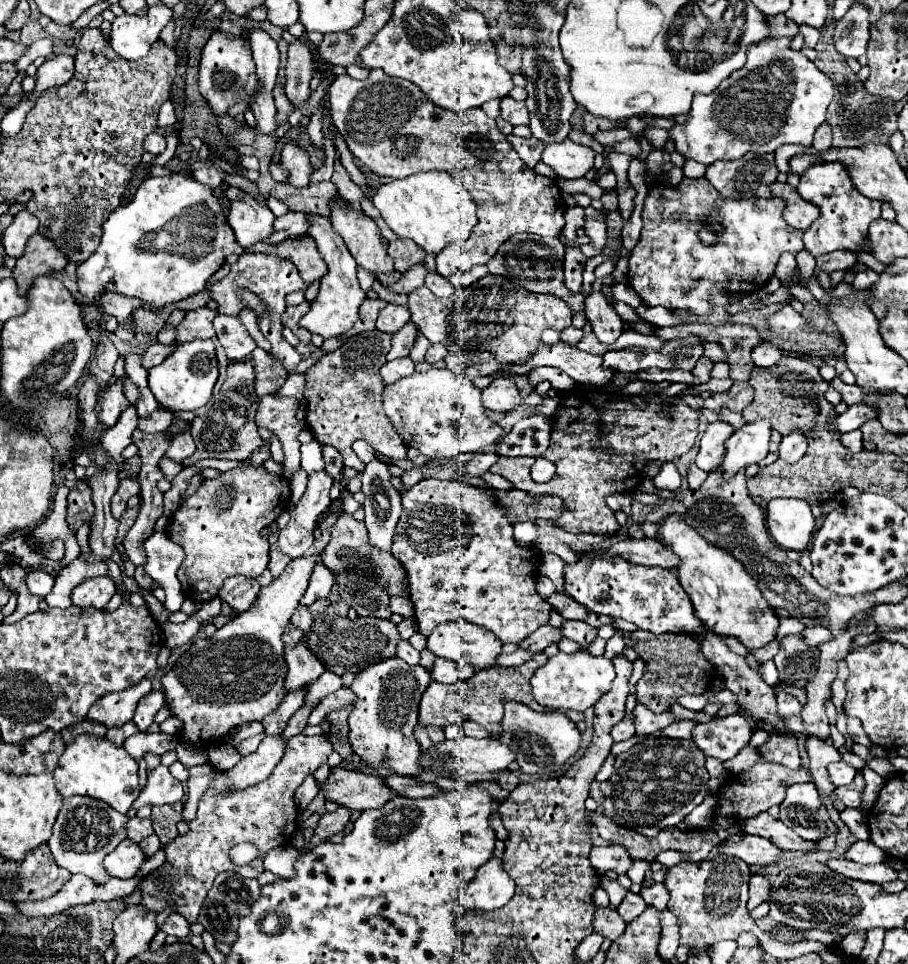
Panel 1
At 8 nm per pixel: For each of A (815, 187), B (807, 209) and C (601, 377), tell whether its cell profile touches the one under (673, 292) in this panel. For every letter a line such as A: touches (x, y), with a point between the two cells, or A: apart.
A: touches (802, 240)
B: touches (782, 214)
C: apart

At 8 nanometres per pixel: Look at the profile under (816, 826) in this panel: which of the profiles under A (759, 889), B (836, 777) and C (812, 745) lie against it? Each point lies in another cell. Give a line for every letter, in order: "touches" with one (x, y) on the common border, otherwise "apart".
A: apart
B: apart
C: touches (816, 787)

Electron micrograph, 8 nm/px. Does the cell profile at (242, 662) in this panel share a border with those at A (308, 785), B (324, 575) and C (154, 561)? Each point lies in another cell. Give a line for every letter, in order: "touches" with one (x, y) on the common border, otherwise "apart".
A: apart
B: touches (308, 582)
C: apart

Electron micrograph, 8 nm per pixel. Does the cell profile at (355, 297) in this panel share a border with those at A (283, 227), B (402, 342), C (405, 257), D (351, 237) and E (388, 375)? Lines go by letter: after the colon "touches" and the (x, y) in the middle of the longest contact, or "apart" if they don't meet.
A: touches (306, 223)
B: apart
C: apart
D: touches (342, 241)
E: apart

